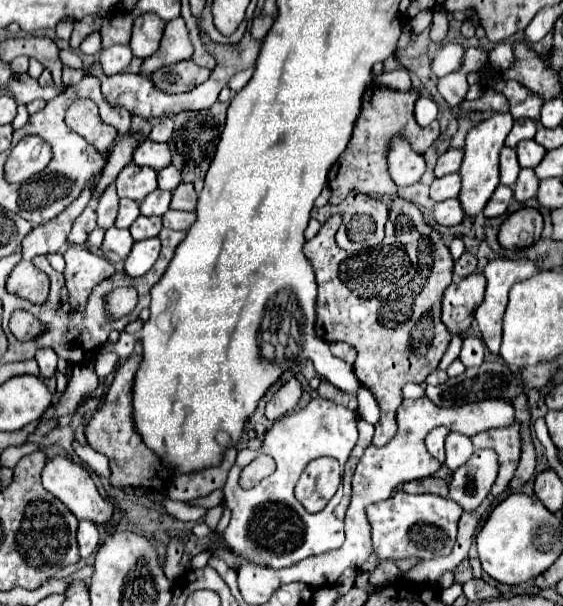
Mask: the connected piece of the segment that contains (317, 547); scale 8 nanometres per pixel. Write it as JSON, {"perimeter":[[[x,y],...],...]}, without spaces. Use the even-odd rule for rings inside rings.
{"perimeter":[[[310,399],[310,403],[294,413],[286,413],[278,421],[274,421],[272,429],[266,431],[266,437],[260,445],[260,449],[242,449],[238,451],[236,463],[230,469],[228,481],[224,485],[224,505],[232,511],[230,525],[224,531],[224,543],[228,549],[262,567],[272,567],[272,569],[282,569],[290,567],[300,559],[306,559],[310,555],[320,555],[332,549],[338,549],[344,543],[344,527],[342,521],[334,517],[334,507],[340,503],[343,497],[342,487],[338,489],[330,503],[318,511],[318,513],[308,513],[298,499],[294,497],[294,485],[298,477],[302,475],[302,469],[322,457],[330,455],[336,457],[341,466],[344,466],[352,447],[356,445],[358,431],[356,431],[356,413],[336,405],[334,401],[328,399]],[[258,455],[270,455],[276,461],[276,471],[262,479],[256,487],[252,489],[242,489],[238,485],[238,475],[240,471]],[[304,529],[304,535],[292,535],[290,531],[300,531]]]}

